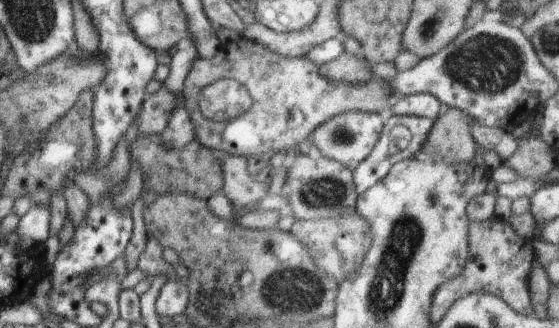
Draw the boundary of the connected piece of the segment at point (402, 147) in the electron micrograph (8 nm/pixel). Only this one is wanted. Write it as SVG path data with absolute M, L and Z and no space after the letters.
M392 116L386 123L384 123L384 129L380 135L380 139L376 141L376 145L368 155L367 159L364 159L360 166L357 166L353 170L354 175L354 187L358 191L358 195L362 195L366 189L370 189L386 177L386 173L390 172L390 169L400 161L404 161L409 158L419 157L418 151L422 149L422 141L426 141L428 137L428 131L433 127L434 120L421 117L421 116Z

